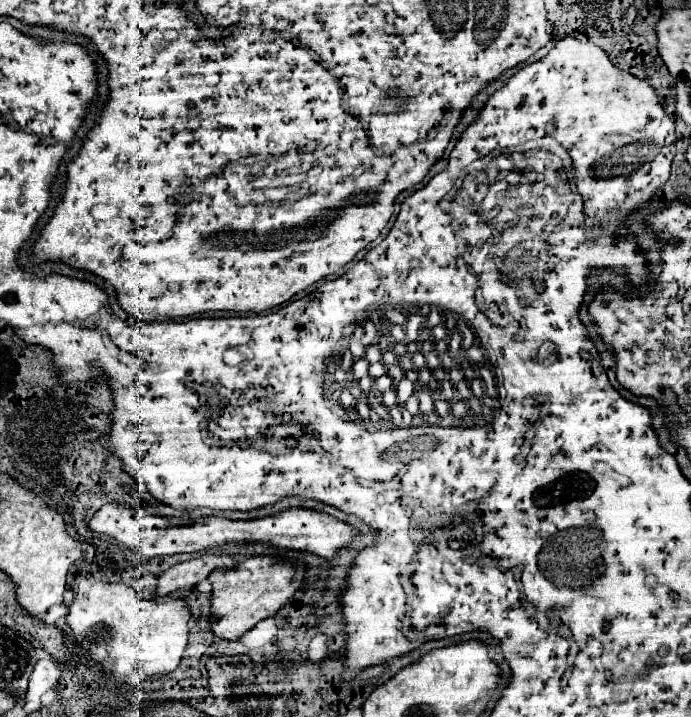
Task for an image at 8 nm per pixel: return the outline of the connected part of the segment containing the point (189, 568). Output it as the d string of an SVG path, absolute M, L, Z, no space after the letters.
M202 554L196 556L192 560L186 562L178 562L174 566L170 566L168 570L164 570L160 574L160 582L158 582L158 596L168 596L172 592L178 592L182 588L192 588L198 582L202 582L204 578L208 578L214 570L222 570L222 568L232 568L238 564L242 556L240 554Z

